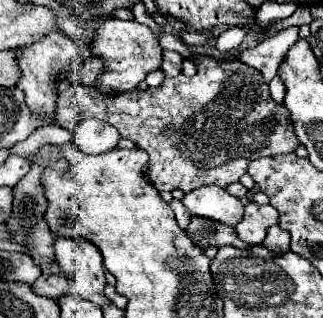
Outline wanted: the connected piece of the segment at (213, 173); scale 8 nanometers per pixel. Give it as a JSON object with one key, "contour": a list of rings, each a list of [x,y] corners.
{"contour":[[[193,54],[193,60],[197,66],[195,76],[187,78],[179,74],[173,78],[165,78],[163,84],[157,88],[103,96],[95,88],[75,84],[59,94],[59,126],[71,130],[75,128],[75,124],[81,124],[87,118],[99,118],[103,122],[109,122],[119,130],[121,138],[133,140],[137,148],[149,154],[147,180],[157,190],[179,188],[183,192],[191,192],[205,184],[217,184],[221,188],[227,188],[229,184],[239,182],[243,174],[247,174],[251,160],[277,154],[291,154],[301,146],[295,136],[295,130],[291,128],[291,120],[287,120],[287,108],[283,108],[283,104],[271,98],[267,82],[263,80],[263,76],[259,76],[259,72],[255,72],[255,68],[237,60],[217,60],[205,54]]]}

